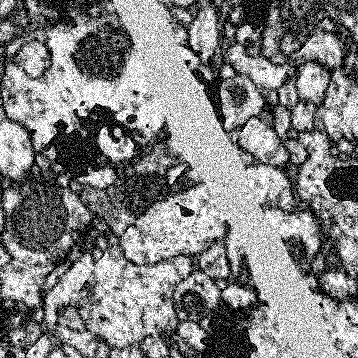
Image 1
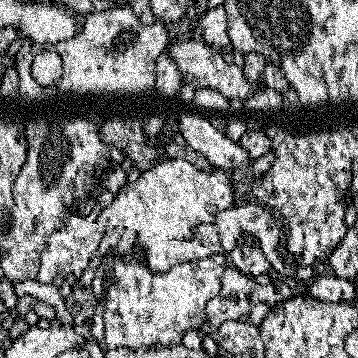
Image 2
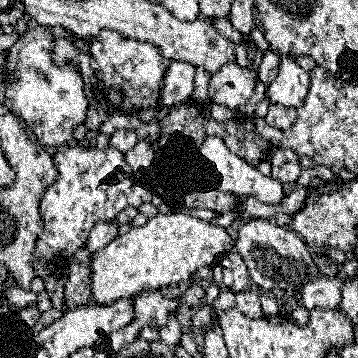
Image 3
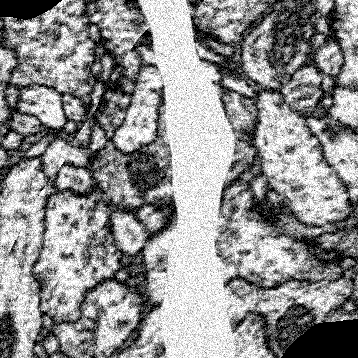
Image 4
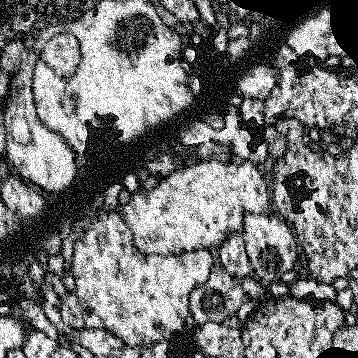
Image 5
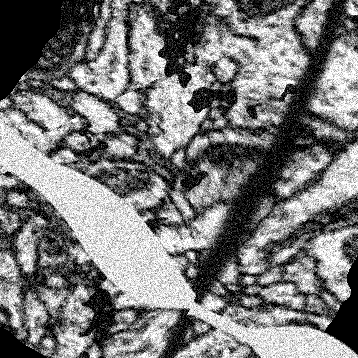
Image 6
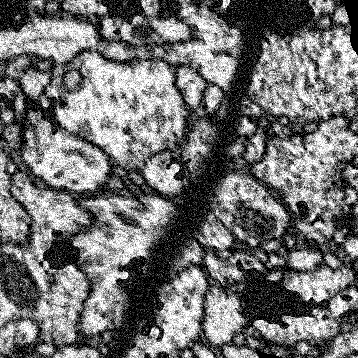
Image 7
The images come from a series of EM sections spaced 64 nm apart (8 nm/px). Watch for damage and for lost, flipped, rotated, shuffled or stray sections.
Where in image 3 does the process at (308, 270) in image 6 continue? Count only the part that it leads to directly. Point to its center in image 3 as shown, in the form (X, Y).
(215, 2)

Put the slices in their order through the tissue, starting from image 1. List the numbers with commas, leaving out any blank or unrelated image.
1, 5, 2, 7, 4, 3, 6

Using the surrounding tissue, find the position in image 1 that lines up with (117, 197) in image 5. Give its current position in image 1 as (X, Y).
(90, 253)

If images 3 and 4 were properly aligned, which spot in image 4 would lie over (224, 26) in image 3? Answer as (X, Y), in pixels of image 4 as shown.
(3, 175)

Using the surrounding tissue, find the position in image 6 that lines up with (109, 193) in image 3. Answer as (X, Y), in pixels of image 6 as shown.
(259, 88)

